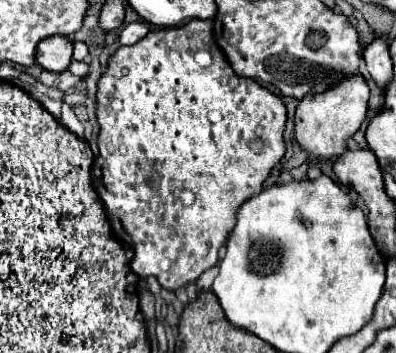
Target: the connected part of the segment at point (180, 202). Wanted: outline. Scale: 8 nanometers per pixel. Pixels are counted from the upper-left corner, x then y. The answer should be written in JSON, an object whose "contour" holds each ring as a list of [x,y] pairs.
{"contour":[[[191,20],[185,26],[175,26],[175,28],[161,28],[149,32],[143,40],[139,40],[133,46],[121,46],[109,60],[107,72],[99,80],[99,90],[97,90],[97,122],[101,126],[99,132],[99,150],[101,154],[95,158],[93,168],[91,168],[91,180],[93,188],[97,190],[99,198],[103,200],[111,230],[117,240],[125,242],[127,246],[133,248],[133,260],[131,260],[131,270],[141,276],[157,276],[163,288],[167,290],[177,290],[185,286],[191,280],[197,280],[207,268],[215,266],[219,258],[219,248],[225,244],[227,234],[237,222],[237,212],[247,202],[249,198],[257,196],[263,190],[263,182],[269,176],[271,168],[283,158],[285,154],[285,144],[283,144],[283,130],[287,122],[287,110],[285,104],[279,96],[273,92],[265,90],[251,78],[242,78],[233,75],[233,68],[227,62],[225,54],[213,40],[213,20]]]}

